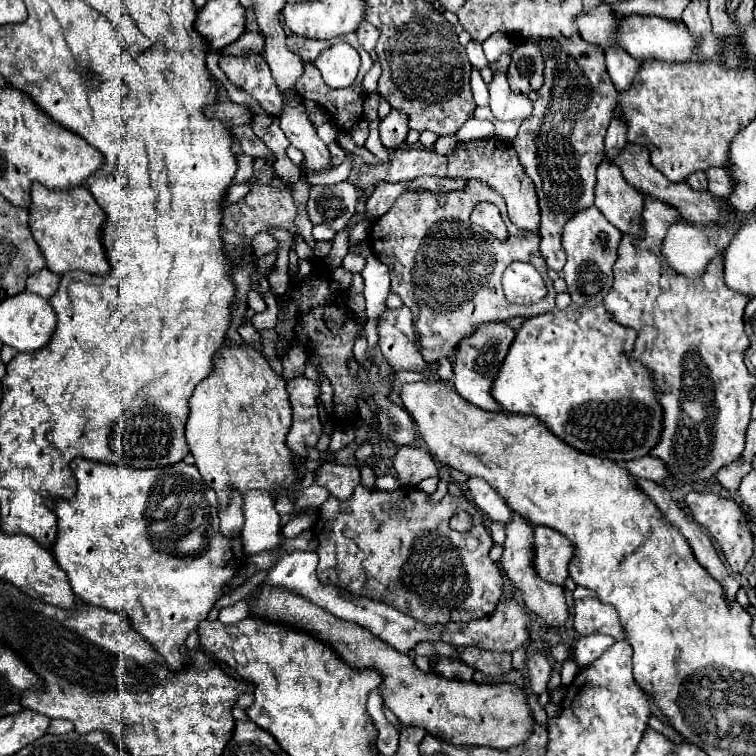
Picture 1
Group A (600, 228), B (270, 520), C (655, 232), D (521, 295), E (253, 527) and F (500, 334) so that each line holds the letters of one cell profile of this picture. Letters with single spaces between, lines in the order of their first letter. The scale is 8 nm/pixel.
A
B E
C
D
F

